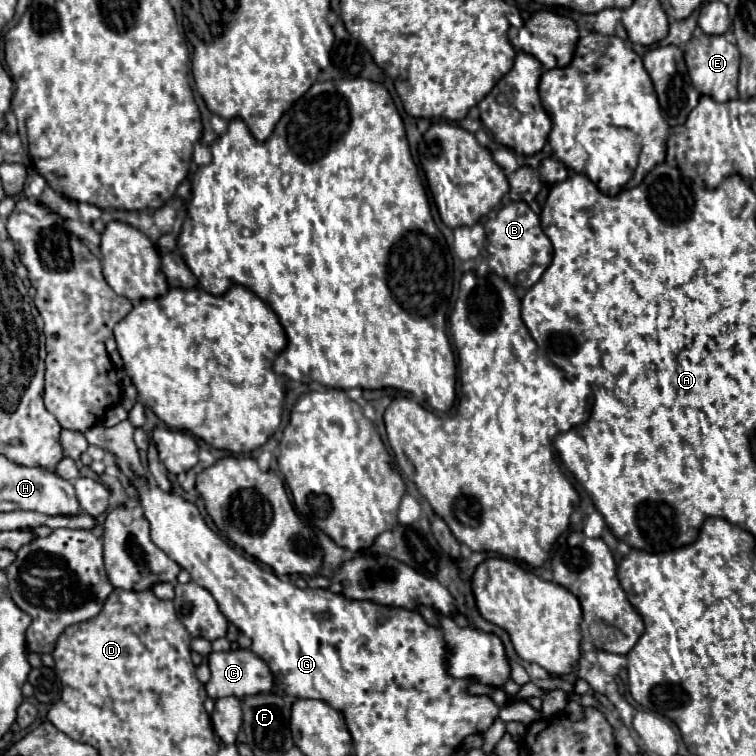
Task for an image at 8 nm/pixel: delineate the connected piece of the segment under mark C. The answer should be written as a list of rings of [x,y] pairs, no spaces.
[[[251,650],[213,652],[209,656],[211,680],[205,686],[209,698],[249,696],[269,692],[273,688],[273,674],[269,666]]]

